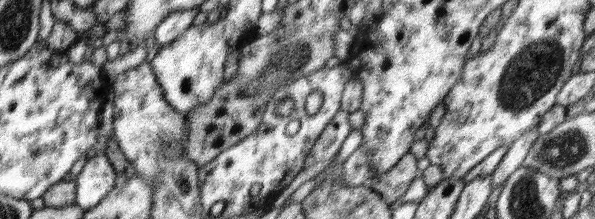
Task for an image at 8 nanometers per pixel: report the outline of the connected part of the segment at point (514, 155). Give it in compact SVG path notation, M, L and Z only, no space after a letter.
M535 126L528 132L522 133L514 142L509 144L507 153L504 153L503 159L491 175L493 187L501 186L518 167L522 166L537 138L538 129Z

